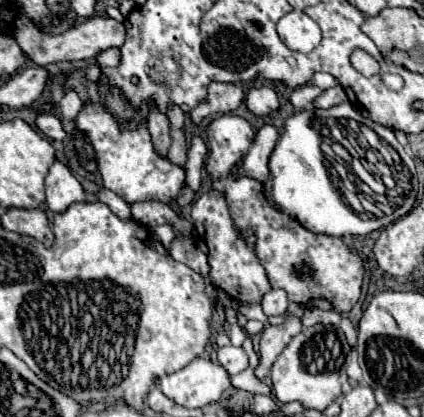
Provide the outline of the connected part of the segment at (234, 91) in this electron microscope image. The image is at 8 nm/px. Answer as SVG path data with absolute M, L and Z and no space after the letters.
M211 82L209 98L203 104L199 104L195 110L191 110L189 122L193 126L197 126L209 114L215 114L215 112L229 114L231 110L235 110L243 102L243 98L245 98L245 94L243 94L243 90L239 86Z

